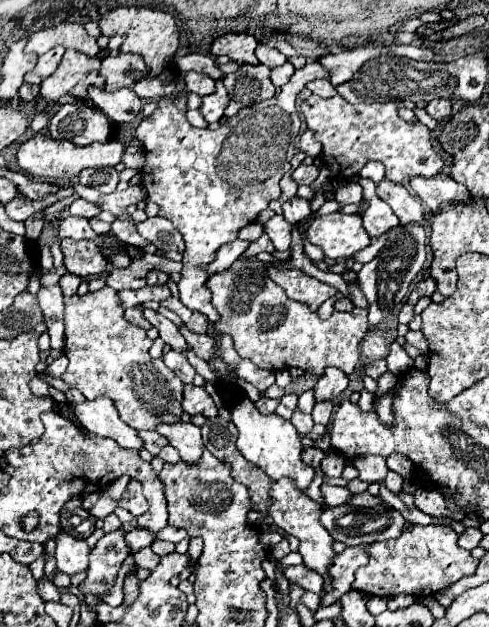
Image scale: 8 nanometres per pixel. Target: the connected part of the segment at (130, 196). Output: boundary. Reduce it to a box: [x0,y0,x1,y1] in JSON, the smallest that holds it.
[57,181,147,221]

